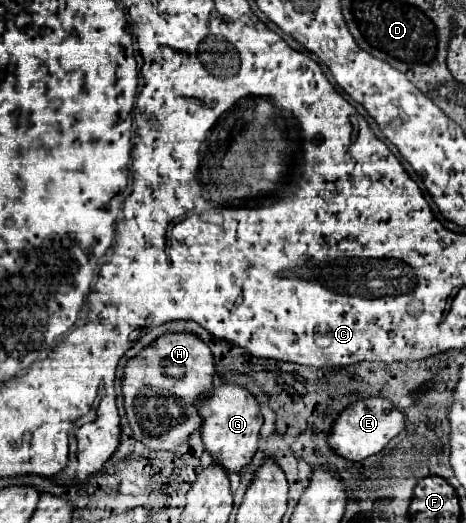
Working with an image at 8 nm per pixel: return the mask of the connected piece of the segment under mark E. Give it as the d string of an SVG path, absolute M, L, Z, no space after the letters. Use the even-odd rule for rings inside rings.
M364 398L346 406L328 432L328 446L350 462L360 462L378 454L404 428L404 414L384 398Z

